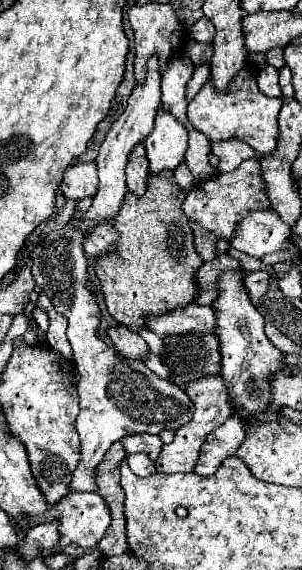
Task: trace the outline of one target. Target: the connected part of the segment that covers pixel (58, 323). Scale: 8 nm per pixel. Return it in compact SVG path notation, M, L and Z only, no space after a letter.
M50 309L50 327L48 327L48 333L46 333L46 339L48 339L48 345L62 357L66 357L70 363L72 363L72 347L66 339L66 327L68 327L68 321L56 313L54 309Z

